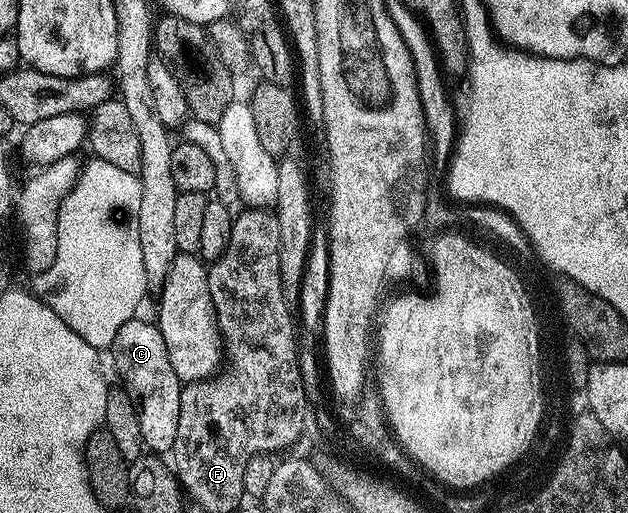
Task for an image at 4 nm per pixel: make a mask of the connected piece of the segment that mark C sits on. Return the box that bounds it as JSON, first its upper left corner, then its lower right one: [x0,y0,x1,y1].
[112,318,184,454]

